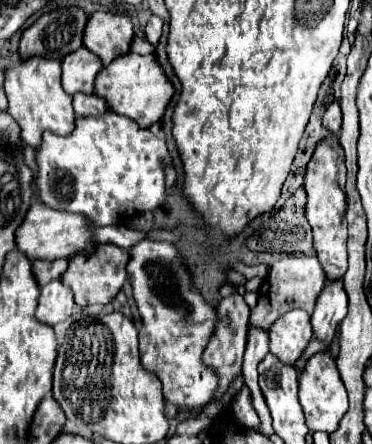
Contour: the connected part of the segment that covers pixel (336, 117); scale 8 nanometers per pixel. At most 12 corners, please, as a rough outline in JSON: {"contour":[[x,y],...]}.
{"contour":[[339,102],[325,110],[323,128],[331,134],[341,128]]}

